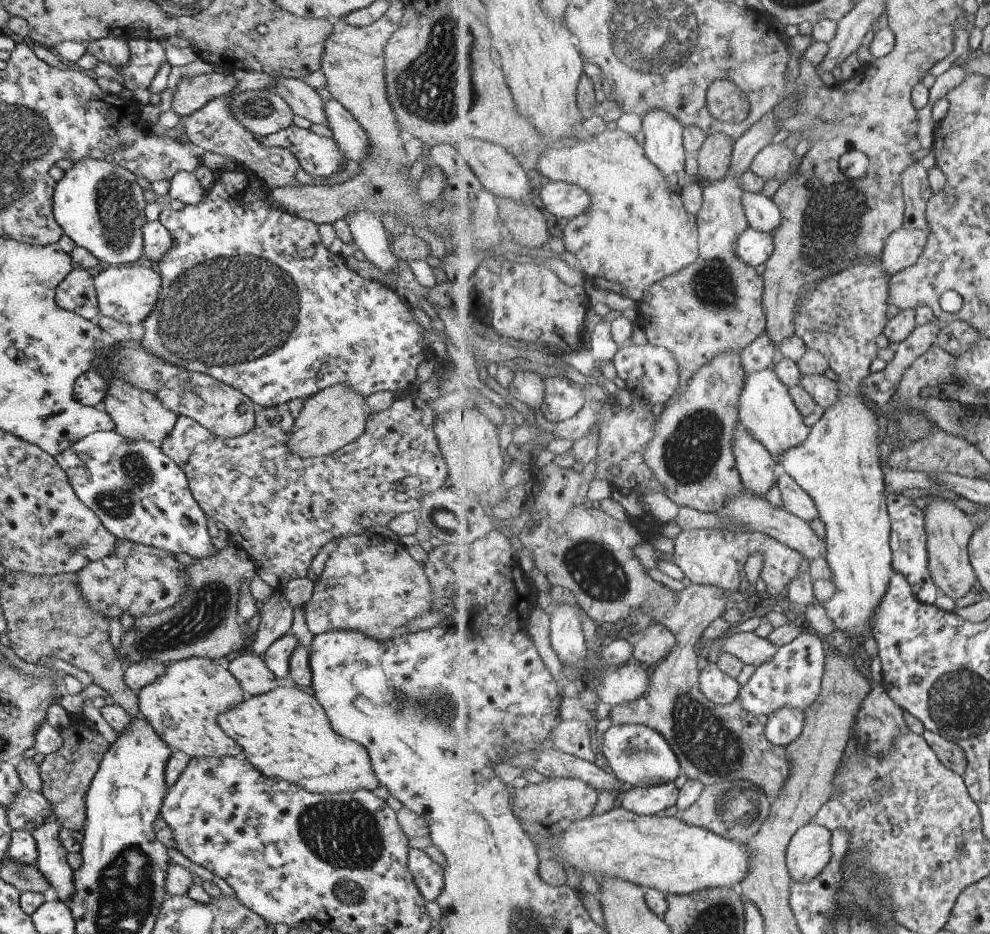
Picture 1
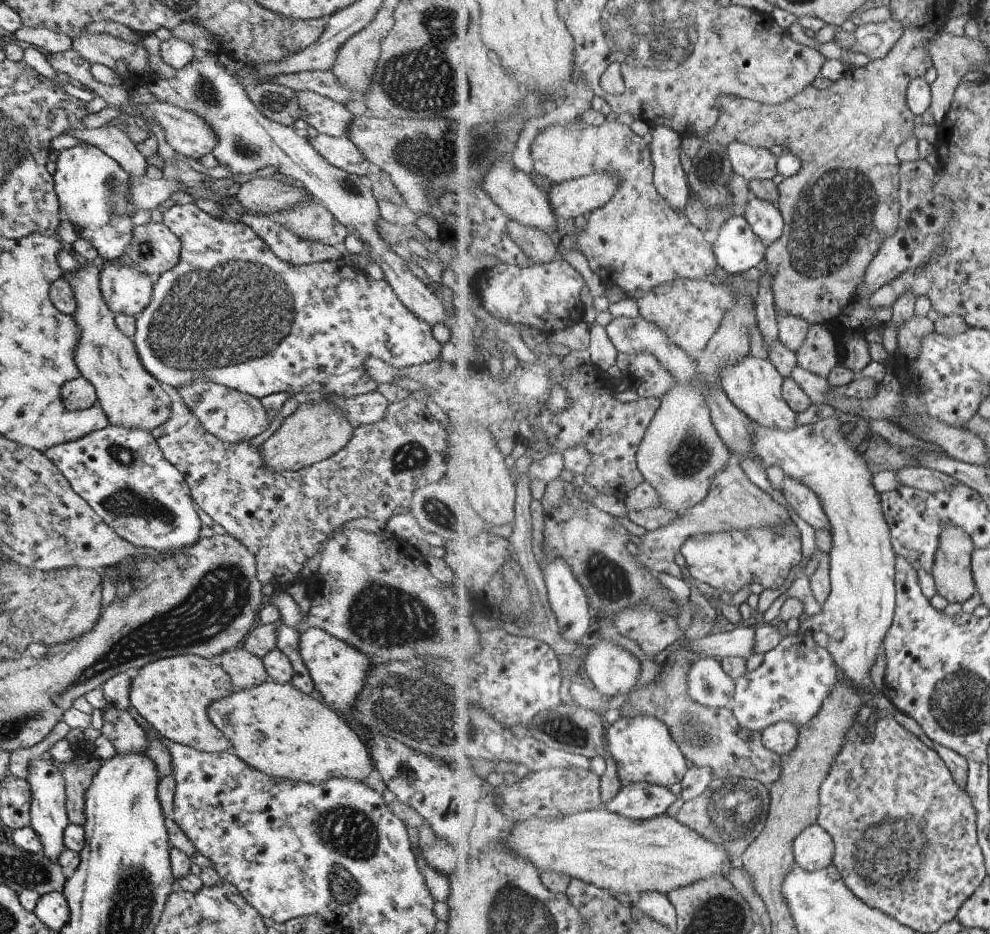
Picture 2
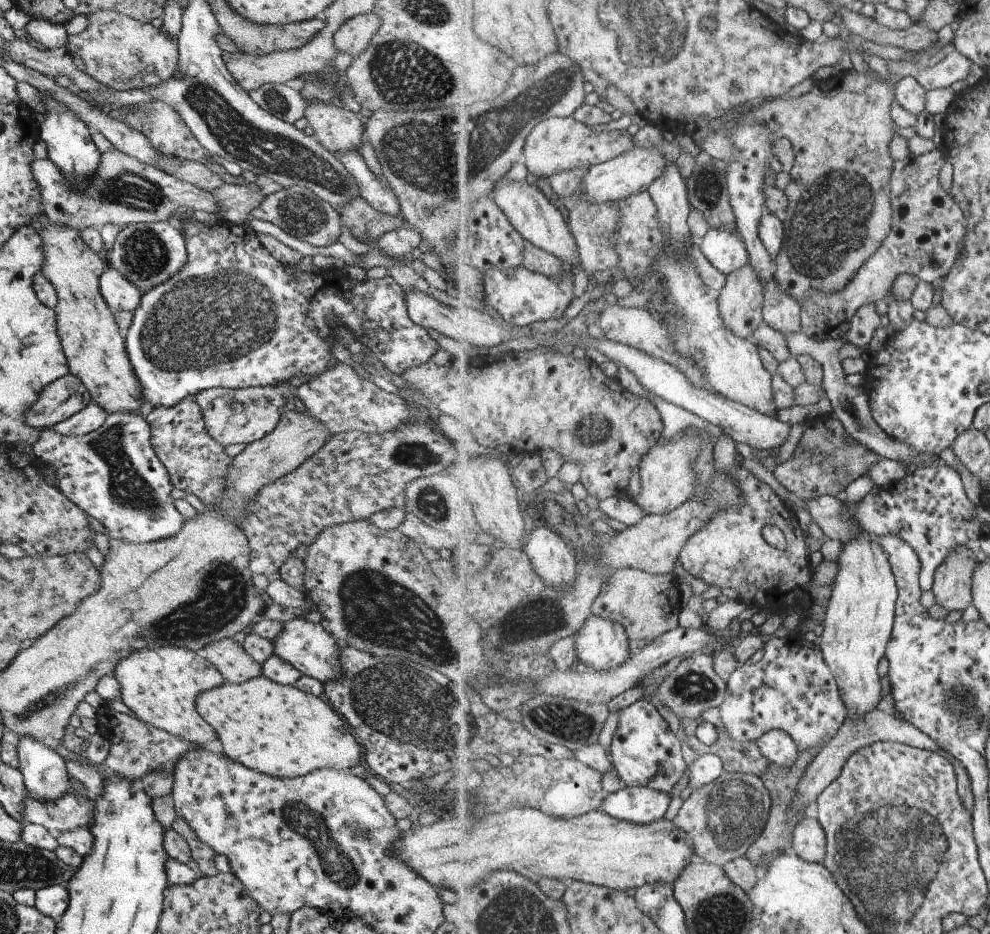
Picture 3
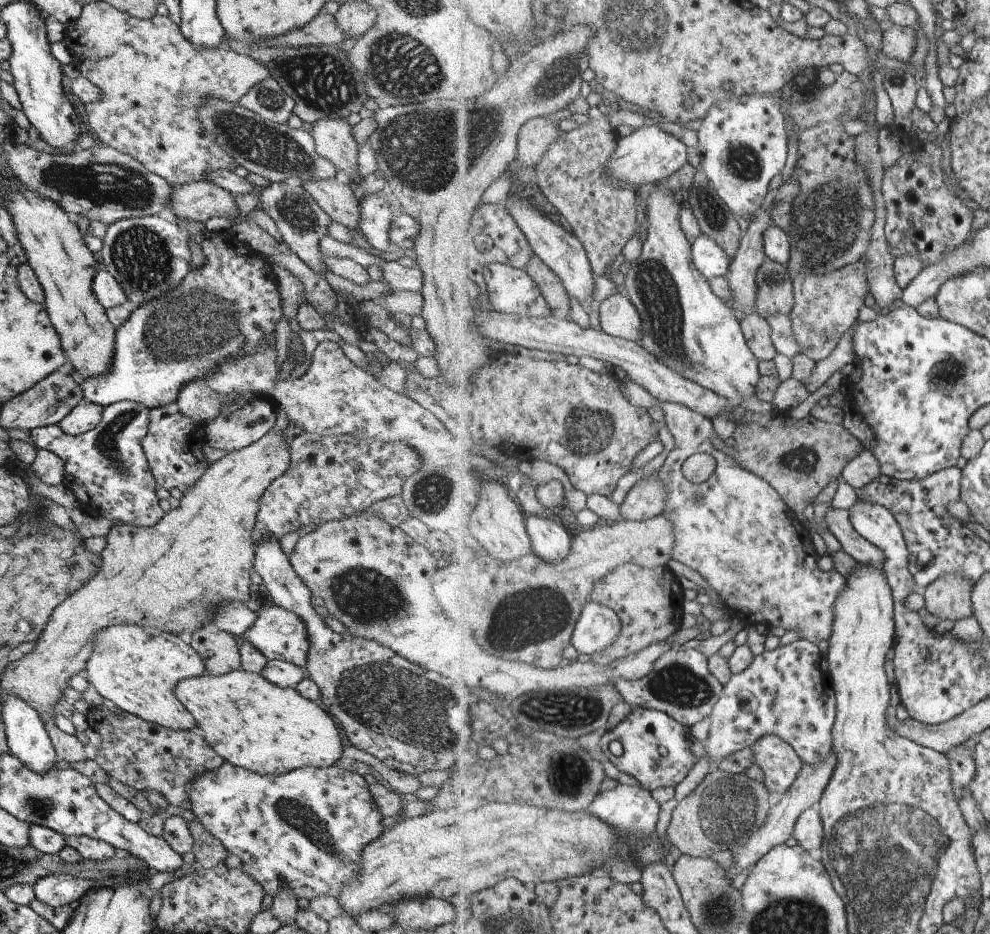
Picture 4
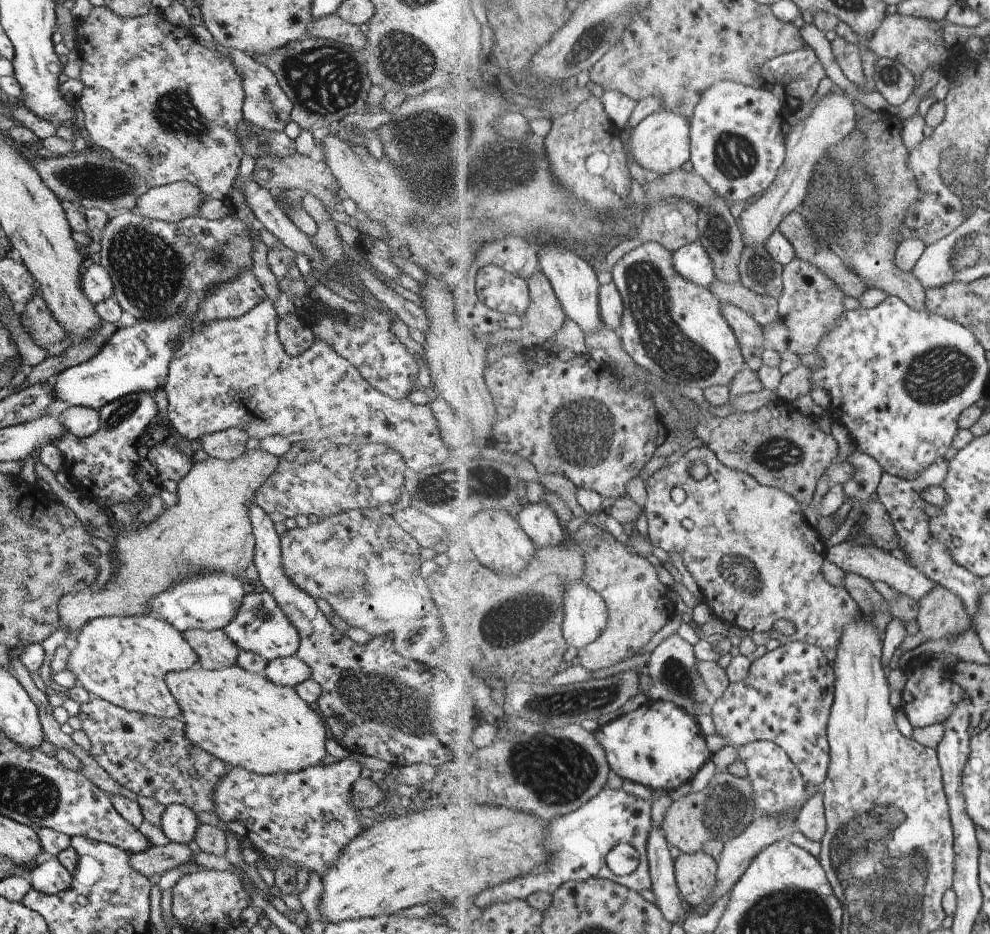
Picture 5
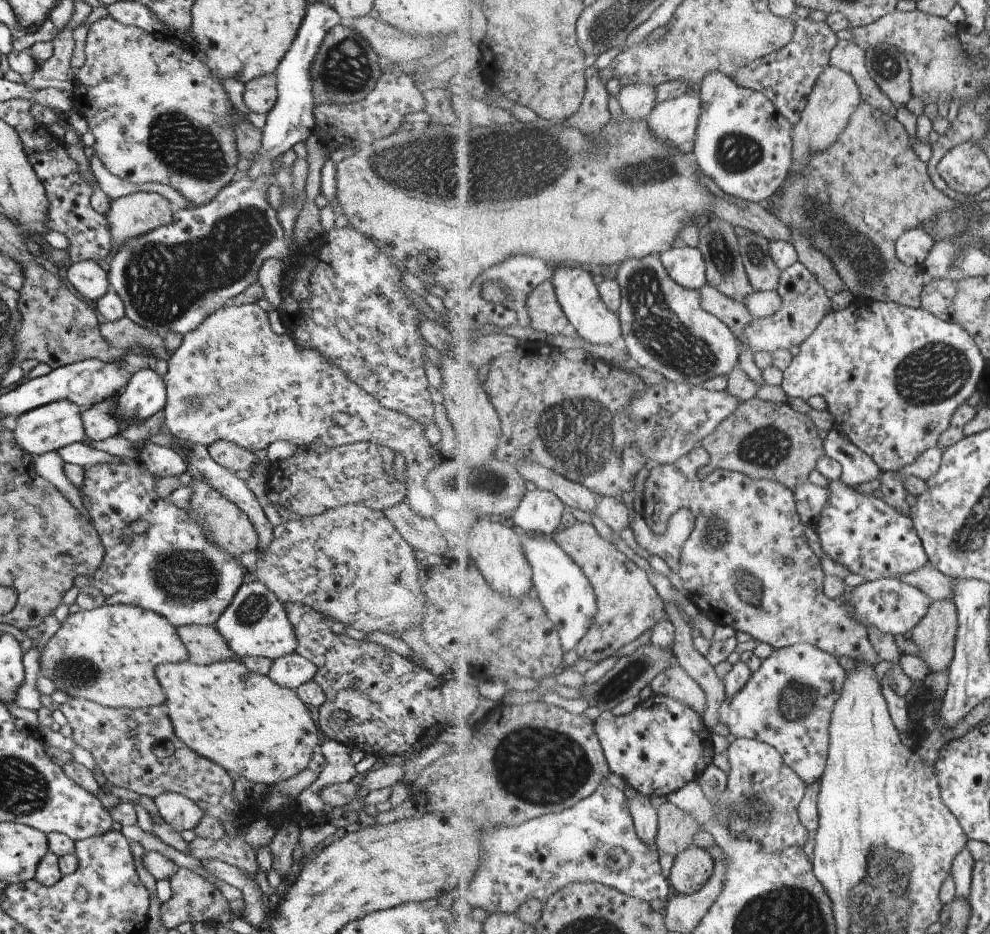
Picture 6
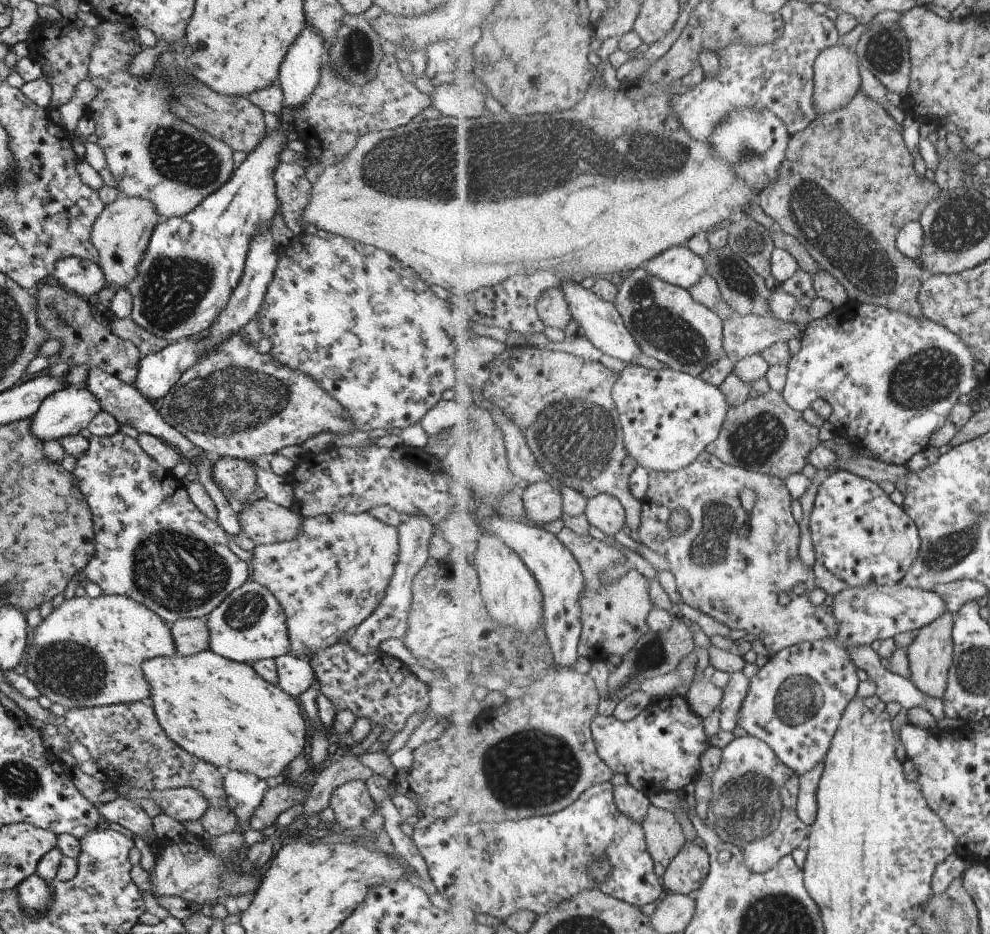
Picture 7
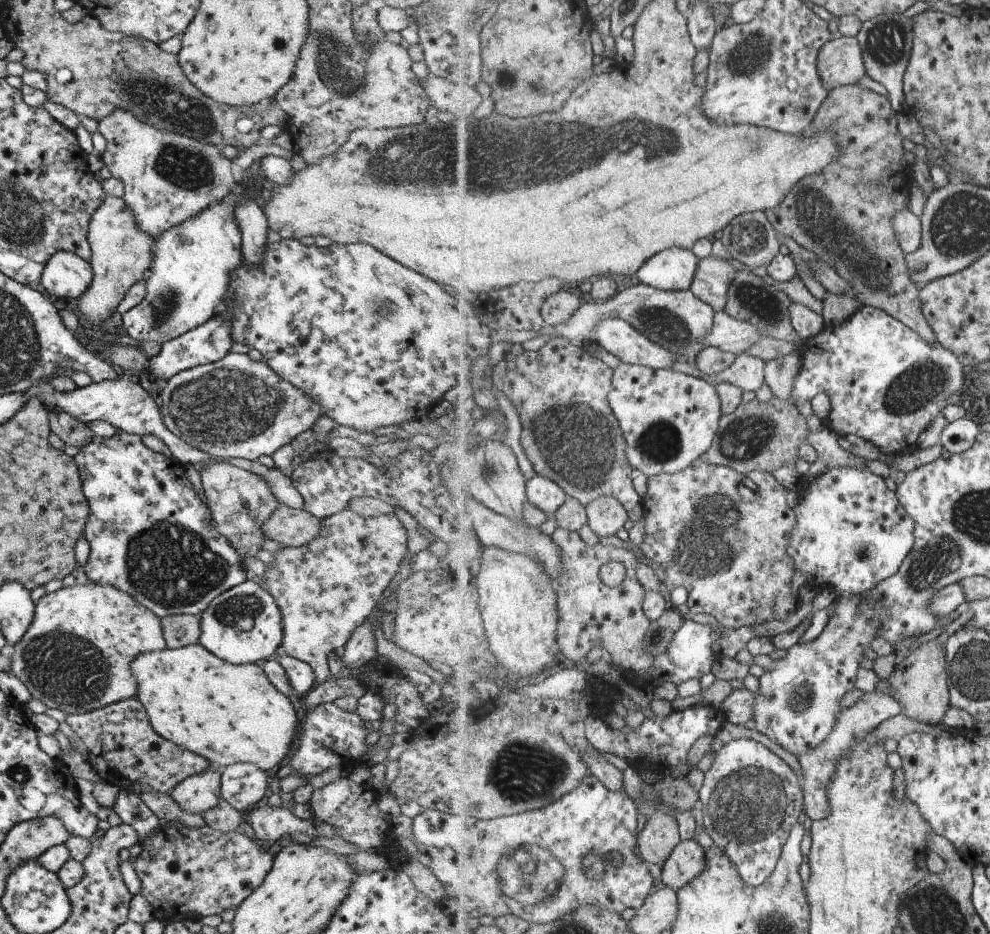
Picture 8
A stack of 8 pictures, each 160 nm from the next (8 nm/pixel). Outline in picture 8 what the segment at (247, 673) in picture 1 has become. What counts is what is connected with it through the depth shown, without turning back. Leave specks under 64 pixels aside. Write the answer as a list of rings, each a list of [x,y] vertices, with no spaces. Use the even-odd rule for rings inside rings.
[[[179,614],[159,619],[166,648],[193,645],[199,639],[199,615]]]

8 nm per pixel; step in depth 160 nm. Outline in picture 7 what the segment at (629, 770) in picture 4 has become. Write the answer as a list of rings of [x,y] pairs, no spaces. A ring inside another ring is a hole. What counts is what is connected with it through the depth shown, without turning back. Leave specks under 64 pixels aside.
[[[663,696],[663,700],[655,701],[647,710],[644,710],[633,720],[617,718],[614,714],[604,717],[596,715],[591,723],[594,741],[597,742],[597,750],[601,751],[601,757],[607,762],[613,772],[623,773],[629,785],[647,796],[664,792],[670,797],[676,797],[683,792],[685,786],[694,783],[702,774],[701,758],[711,747],[709,737],[706,734],[704,718],[698,715],[685,696]]]

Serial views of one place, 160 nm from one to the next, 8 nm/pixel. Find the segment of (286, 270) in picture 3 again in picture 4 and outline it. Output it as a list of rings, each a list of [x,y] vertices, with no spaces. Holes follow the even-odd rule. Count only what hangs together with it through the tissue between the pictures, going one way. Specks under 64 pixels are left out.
[[[211,232],[201,236],[198,244],[203,254],[202,264],[195,268],[190,267],[189,272],[179,281],[179,285],[173,287],[170,291],[162,294],[160,297],[152,298],[147,302],[137,305],[137,307],[129,313],[127,320],[116,328],[114,334],[114,351],[110,369],[104,375],[97,375],[90,379],[79,380],[84,404],[93,403],[101,405],[103,408],[117,401],[133,401],[142,404],[145,408],[154,409],[155,407],[165,406],[176,401],[179,389],[193,379],[205,377],[208,373],[213,373],[214,369],[228,359],[237,359],[238,355],[244,353],[253,353],[260,348],[260,343],[270,343],[274,348],[274,330],[275,324],[281,318],[281,299],[279,298],[278,285],[272,273],[269,260],[259,255],[255,251],[249,249],[241,241],[237,241],[231,233],[218,234]]]

